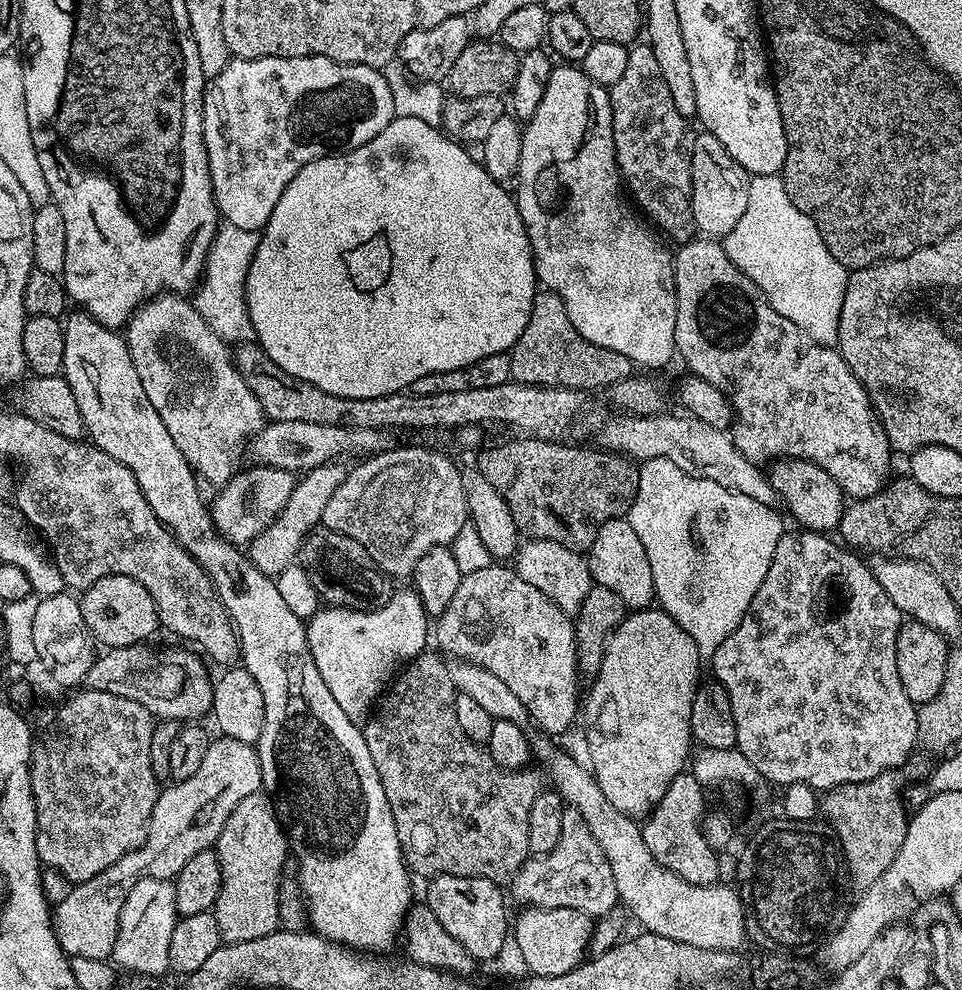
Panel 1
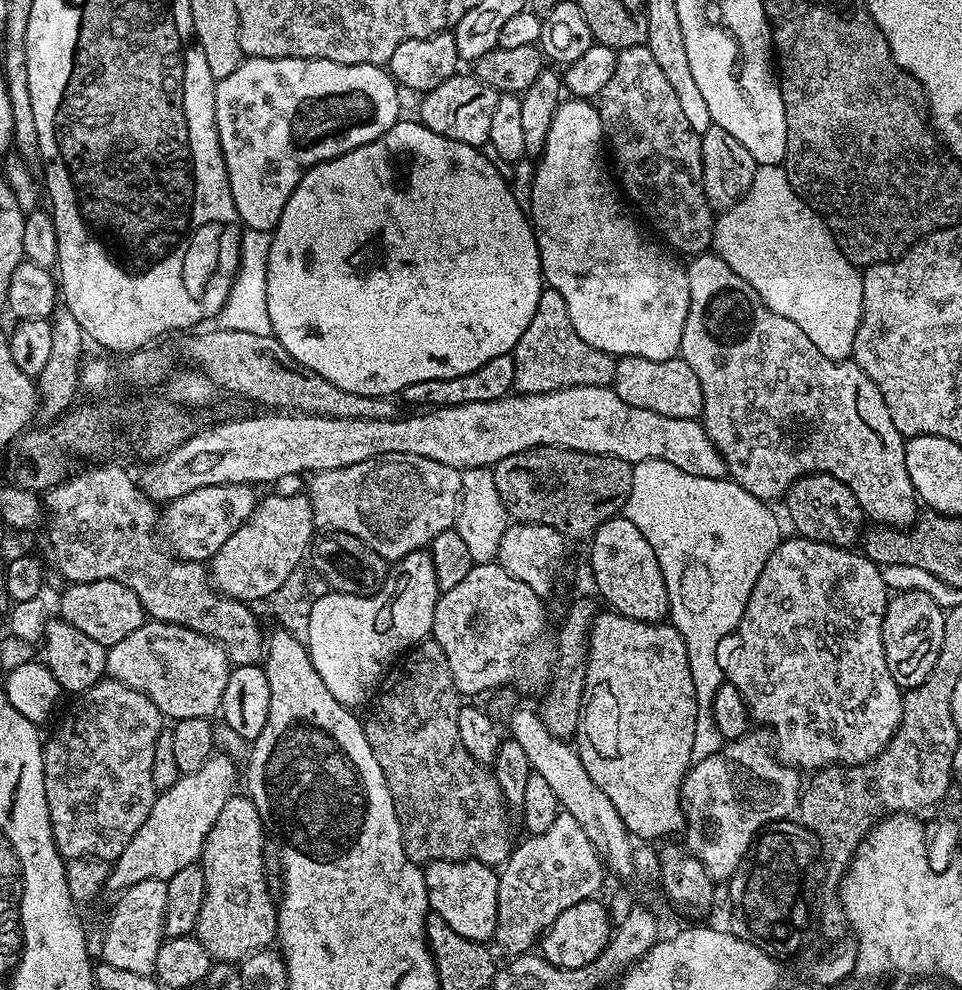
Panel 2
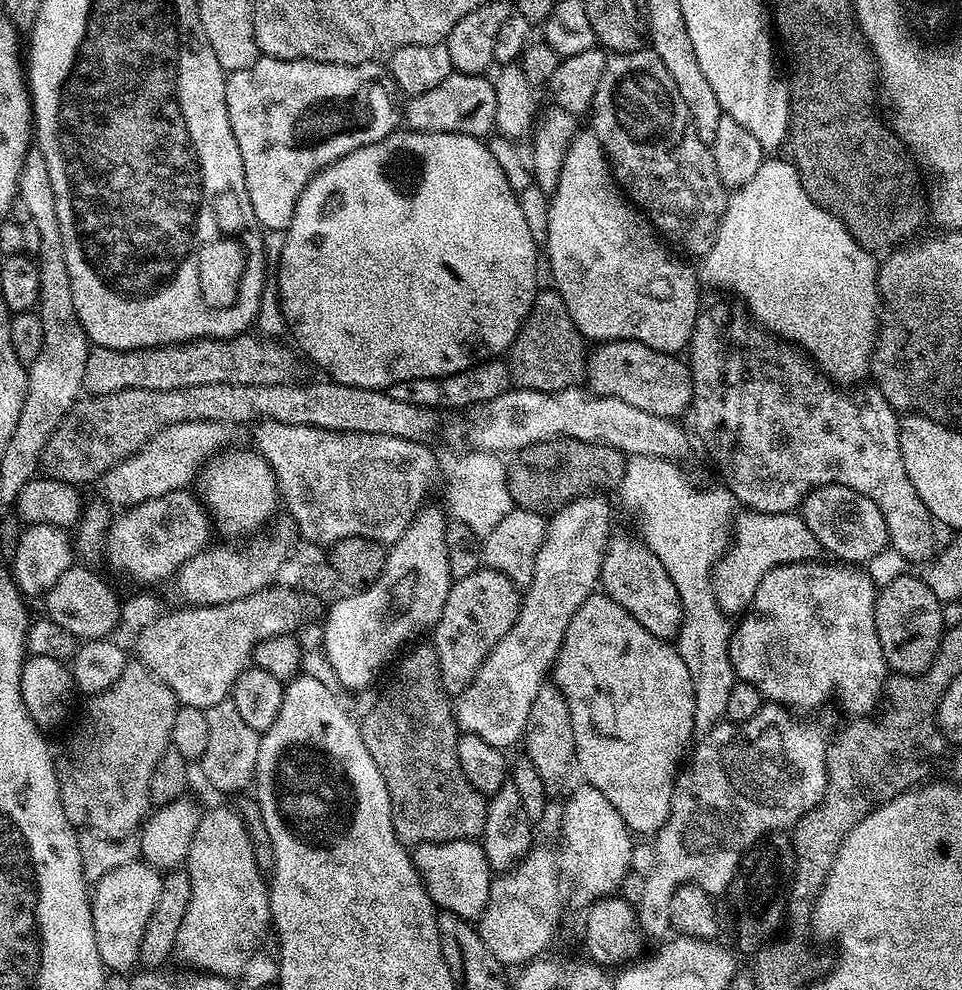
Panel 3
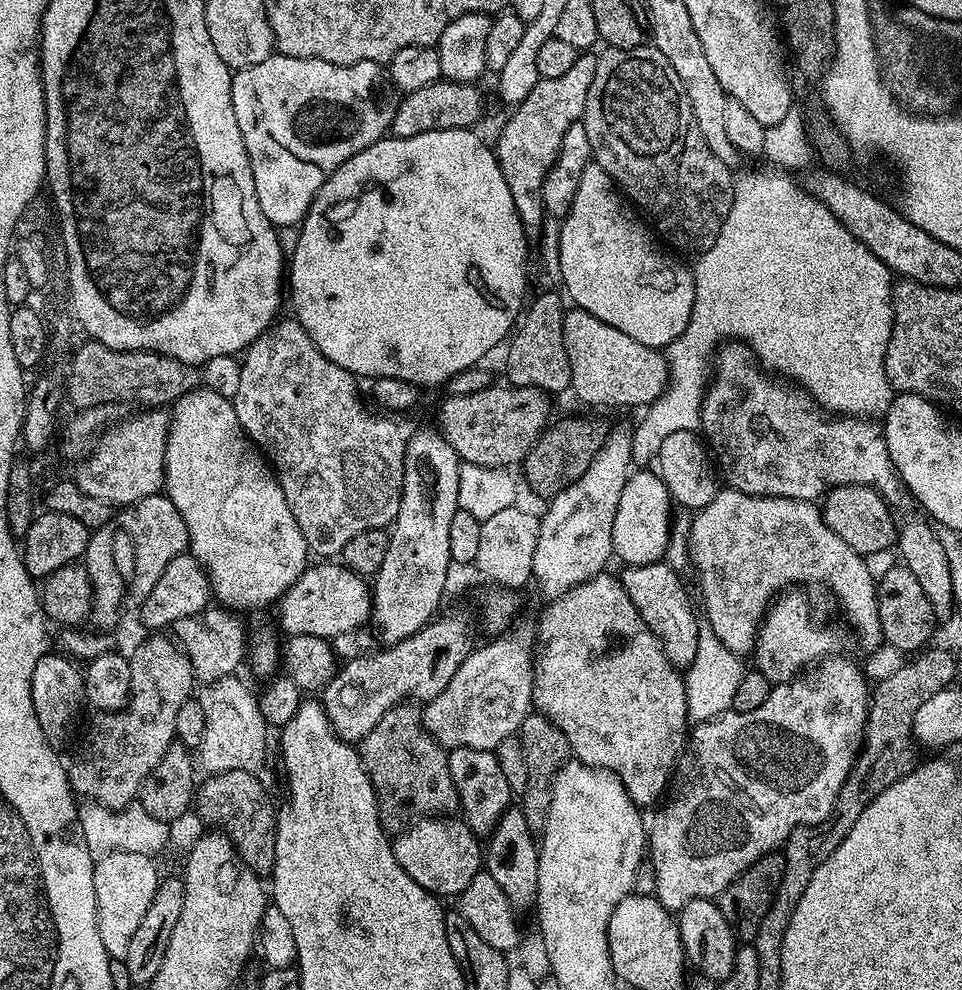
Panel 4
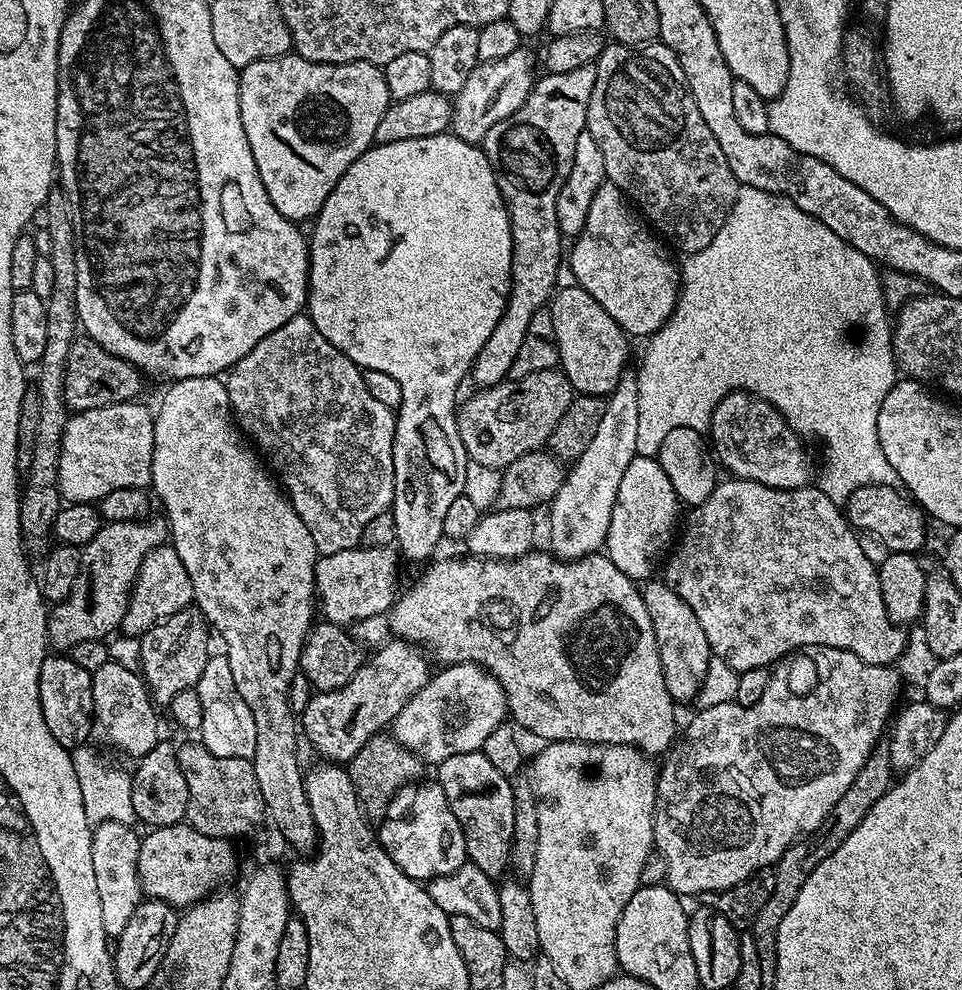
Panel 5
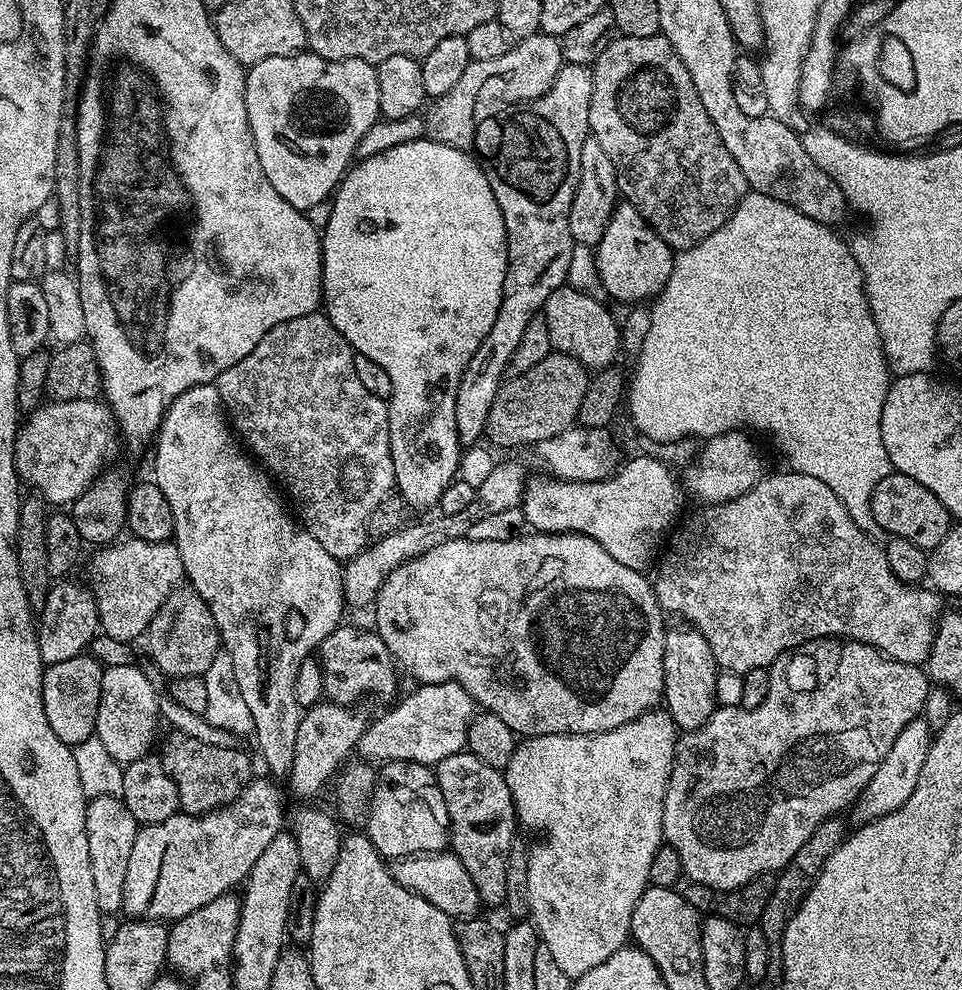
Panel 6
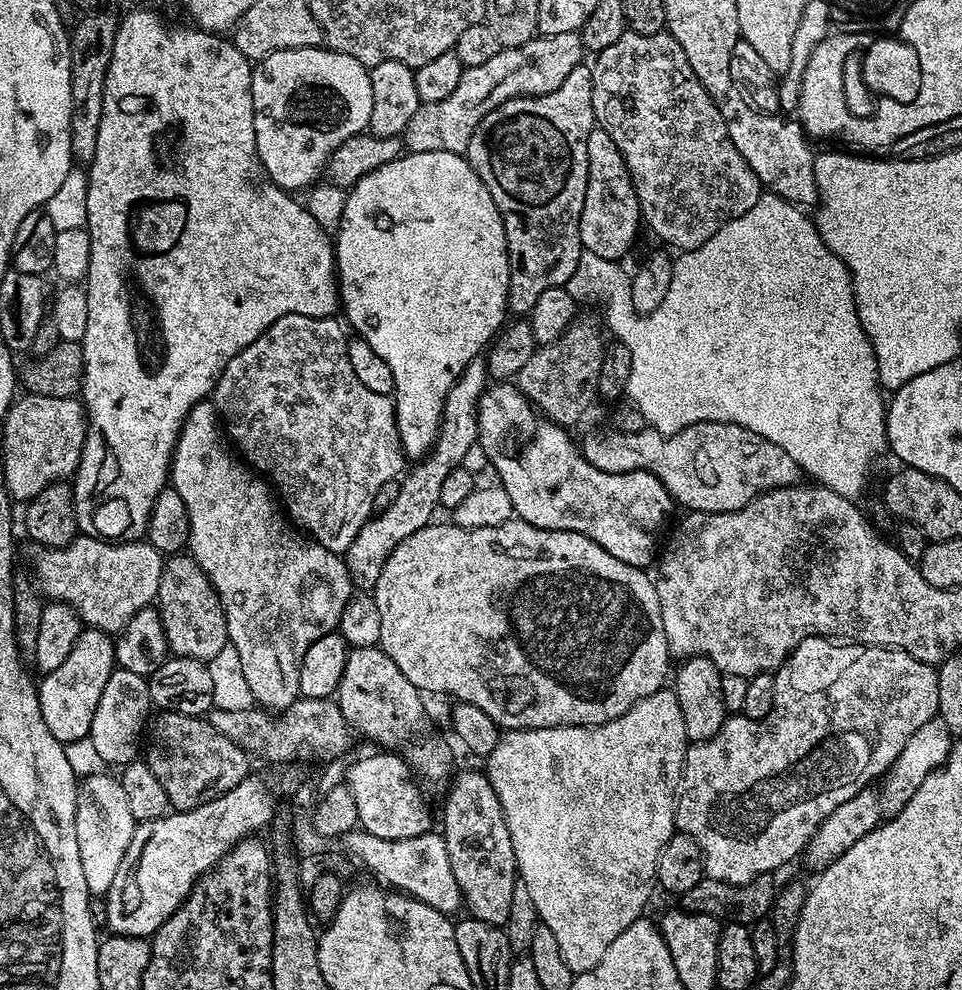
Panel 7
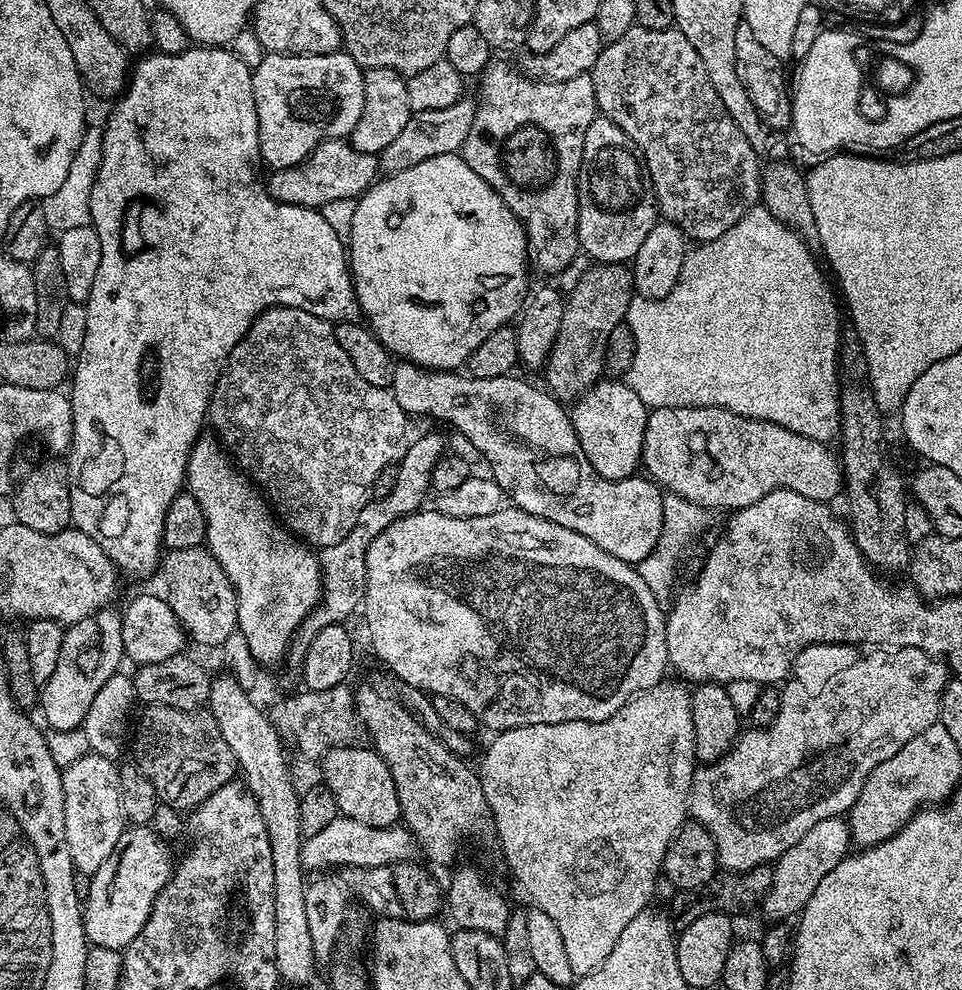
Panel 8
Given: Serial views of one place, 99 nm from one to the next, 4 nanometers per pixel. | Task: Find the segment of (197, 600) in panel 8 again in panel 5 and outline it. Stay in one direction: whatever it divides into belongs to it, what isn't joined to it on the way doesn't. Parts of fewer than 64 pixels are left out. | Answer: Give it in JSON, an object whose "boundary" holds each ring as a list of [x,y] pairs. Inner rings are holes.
{"boundary":[[[189,606],[178,610],[170,618],[155,624],[151,630],[139,637],[141,644],[141,664],[139,671],[144,677],[144,685],[157,705],[166,706],[174,698],[174,694],[182,694],[182,690],[195,688],[198,678],[202,678],[202,670],[206,670],[206,662],[210,655],[208,649],[210,625],[199,608]]]}

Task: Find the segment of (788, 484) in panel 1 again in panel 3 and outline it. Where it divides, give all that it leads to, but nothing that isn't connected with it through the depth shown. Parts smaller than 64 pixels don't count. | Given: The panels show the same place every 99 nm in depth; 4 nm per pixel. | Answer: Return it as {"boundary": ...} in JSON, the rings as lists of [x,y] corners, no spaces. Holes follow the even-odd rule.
{"boundary":[[[827,484],[816,488],[804,497],[802,515],[814,538],[818,538],[821,549],[832,555],[829,557],[849,566],[867,565],[874,554],[882,554],[882,550],[889,547],[886,518],[882,518],[882,510],[874,506],[869,496],[850,490],[850,486]]]}

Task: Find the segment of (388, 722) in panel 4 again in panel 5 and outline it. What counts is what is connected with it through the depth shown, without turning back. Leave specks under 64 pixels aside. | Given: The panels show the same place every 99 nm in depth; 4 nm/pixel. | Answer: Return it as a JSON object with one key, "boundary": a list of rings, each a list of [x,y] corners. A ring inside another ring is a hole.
{"boundary":[[[381,734],[370,738],[358,754],[348,761],[348,777],[350,782],[354,782],[356,797],[360,803],[360,809],[364,812],[364,817],[373,826],[383,824],[385,816],[388,814],[388,807],[393,798],[398,794],[400,788],[419,781],[420,776],[426,769],[425,761],[419,760],[406,746],[402,746],[390,734]]]}

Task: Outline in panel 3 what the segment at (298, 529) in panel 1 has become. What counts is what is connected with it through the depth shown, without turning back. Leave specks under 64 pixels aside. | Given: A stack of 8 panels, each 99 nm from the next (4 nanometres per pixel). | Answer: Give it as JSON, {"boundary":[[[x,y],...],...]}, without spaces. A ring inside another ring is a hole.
{"boundary":[[[280,532],[274,533],[272,537],[259,536],[252,538],[257,540],[247,541],[248,548],[235,548],[232,545],[235,543],[220,542],[224,544],[213,543],[194,554],[194,558],[182,565],[174,577],[176,592],[184,599],[183,603],[188,606],[214,607],[235,602],[275,585],[279,571],[289,556],[290,541]]]}

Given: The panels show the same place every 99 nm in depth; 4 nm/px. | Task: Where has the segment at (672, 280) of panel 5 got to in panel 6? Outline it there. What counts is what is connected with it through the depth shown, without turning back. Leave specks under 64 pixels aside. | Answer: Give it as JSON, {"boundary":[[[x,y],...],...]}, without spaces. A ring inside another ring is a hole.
{"boundary":[[[627,202],[617,203],[612,209],[594,251],[601,289],[625,306],[640,306],[651,301],[659,296],[670,278],[674,249],[645,222],[638,209]]]}

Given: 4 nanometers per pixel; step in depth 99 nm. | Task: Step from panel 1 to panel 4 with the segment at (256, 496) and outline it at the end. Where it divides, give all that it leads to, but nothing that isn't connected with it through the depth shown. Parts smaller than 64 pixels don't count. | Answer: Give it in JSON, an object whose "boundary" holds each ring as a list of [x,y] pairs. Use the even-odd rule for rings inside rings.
{"boundary":[[[157,494],[147,496],[133,504],[123,505],[102,527],[95,529],[89,535],[88,545],[84,551],[82,562],[86,566],[86,570],[90,574],[90,582],[92,583],[92,614],[91,623],[96,623],[95,627],[100,630],[112,630],[119,621],[121,615],[126,611],[126,606],[139,606],[144,603],[144,599],[150,594],[150,590],[154,590],[154,586],[158,582],[158,578],[162,578],[162,574],[166,570],[166,566],[170,566],[170,562],[174,558],[185,555],[188,548],[188,531],[186,530],[186,522],[182,522],[182,514],[178,514],[178,506],[174,506],[174,502],[170,502],[167,494]]]}

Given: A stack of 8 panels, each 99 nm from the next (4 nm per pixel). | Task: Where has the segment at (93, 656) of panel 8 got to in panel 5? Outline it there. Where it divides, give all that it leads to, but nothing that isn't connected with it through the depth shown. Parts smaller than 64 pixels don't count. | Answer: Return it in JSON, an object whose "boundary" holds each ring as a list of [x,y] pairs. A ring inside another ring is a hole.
{"boundary":[[[49,654],[44,657],[38,678],[38,694],[42,702],[42,718],[50,726],[50,734],[58,738],[63,748],[73,750],[89,743],[88,735],[94,729],[94,698],[92,673],[87,672],[68,654]]]}

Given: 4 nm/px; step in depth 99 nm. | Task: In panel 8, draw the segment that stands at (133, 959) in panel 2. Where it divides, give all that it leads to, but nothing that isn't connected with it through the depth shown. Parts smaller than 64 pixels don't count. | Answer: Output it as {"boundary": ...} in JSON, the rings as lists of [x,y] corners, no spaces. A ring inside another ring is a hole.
{"boundary":[[[87,754],[61,771],[62,792],[66,806],[66,842],[72,855],[72,866],[80,874],[96,872],[110,854],[116,852],[118,838],[122,838],[126,821],[120,805],[120,768],[104,756]]]}

